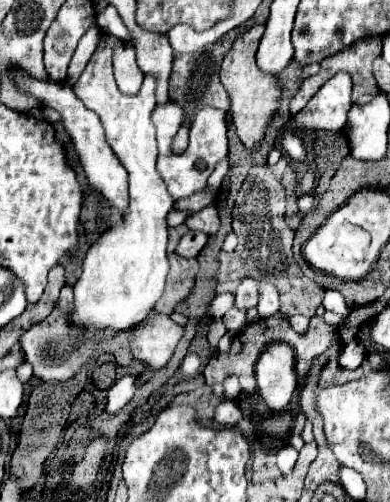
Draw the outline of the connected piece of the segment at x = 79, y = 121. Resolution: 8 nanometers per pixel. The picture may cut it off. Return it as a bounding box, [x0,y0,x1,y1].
[16,74,128,212]

